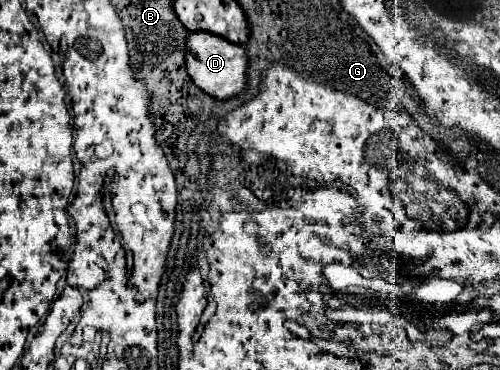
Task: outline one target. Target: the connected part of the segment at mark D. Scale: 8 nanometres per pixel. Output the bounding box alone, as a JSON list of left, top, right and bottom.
[186,32,250,100]

